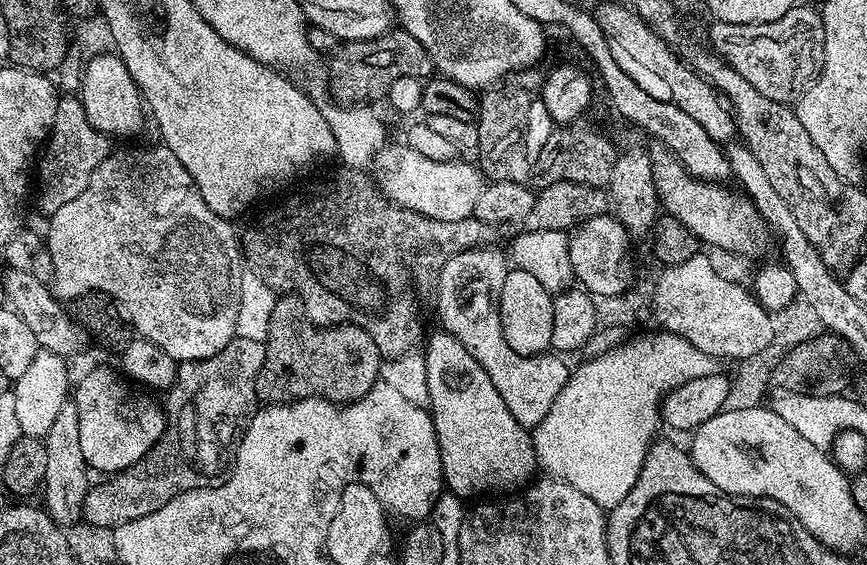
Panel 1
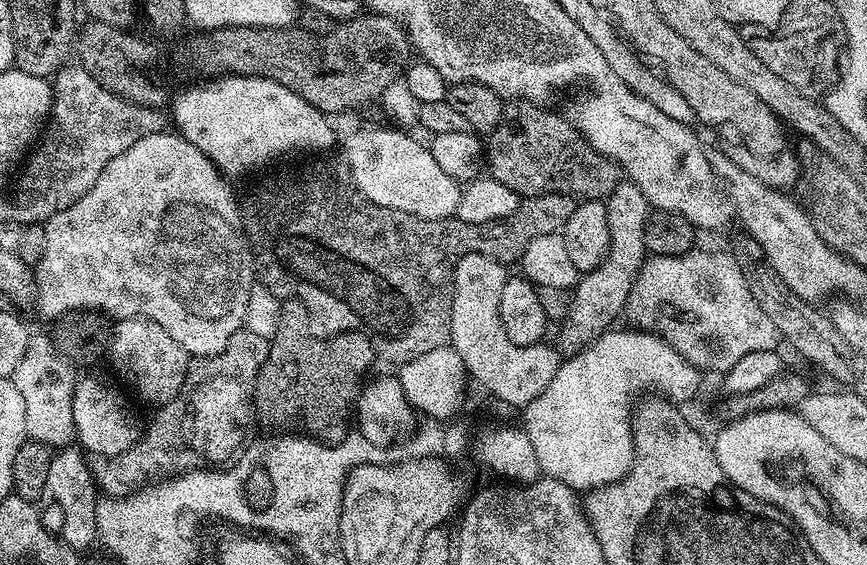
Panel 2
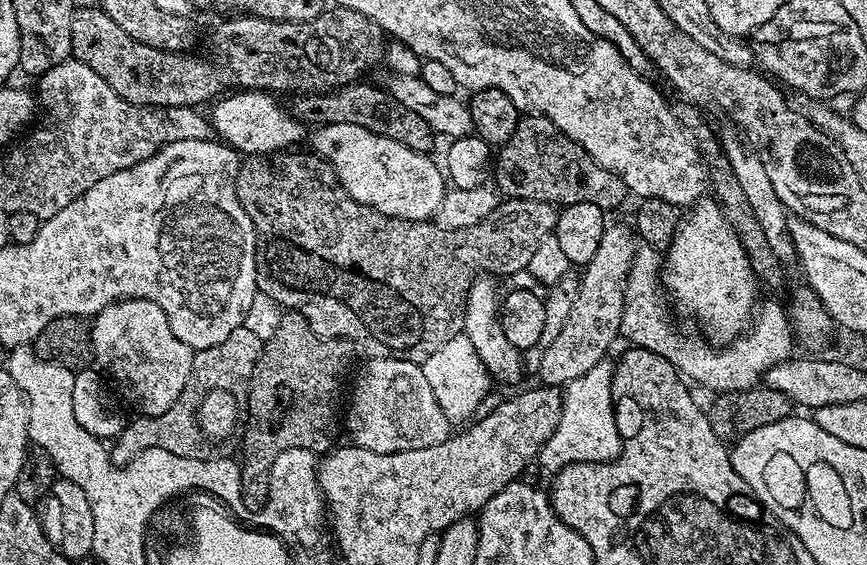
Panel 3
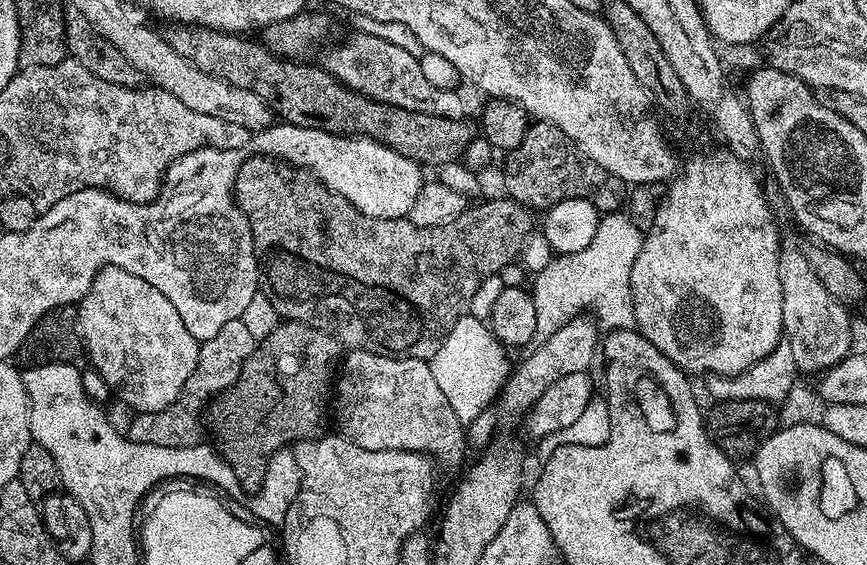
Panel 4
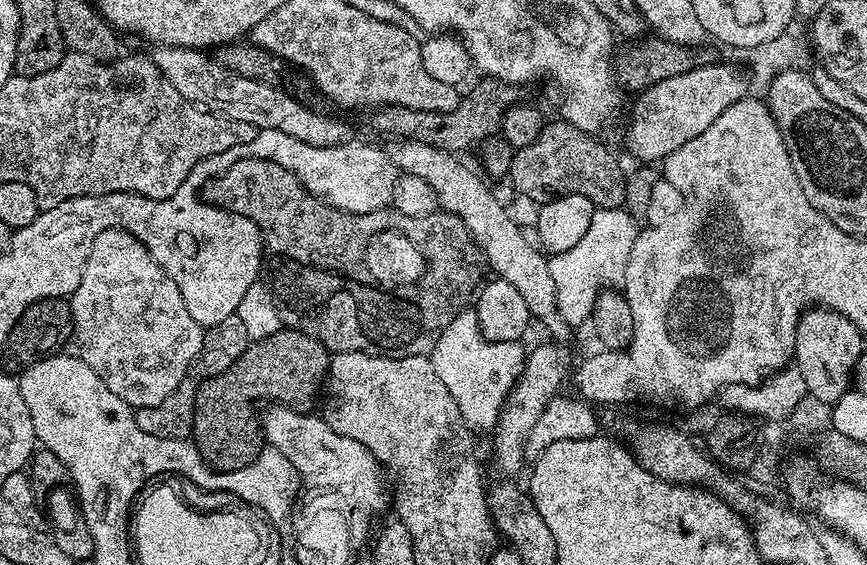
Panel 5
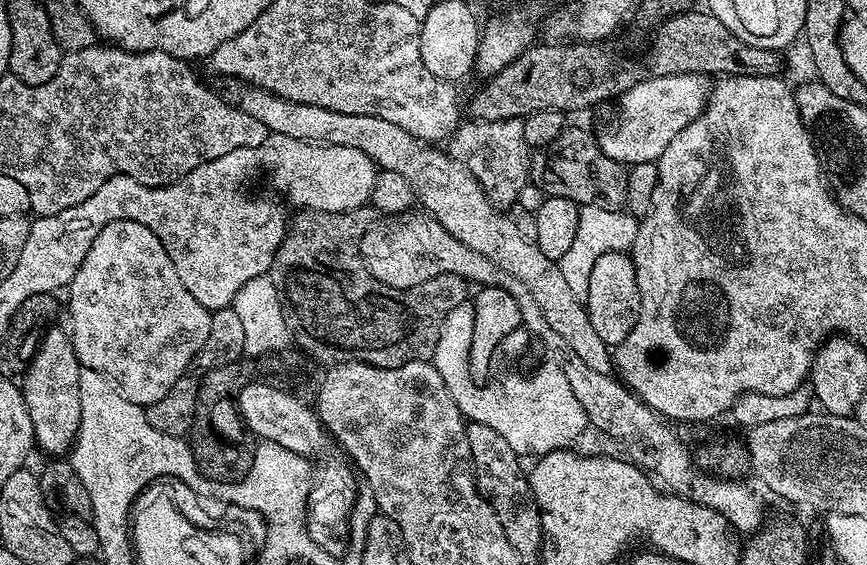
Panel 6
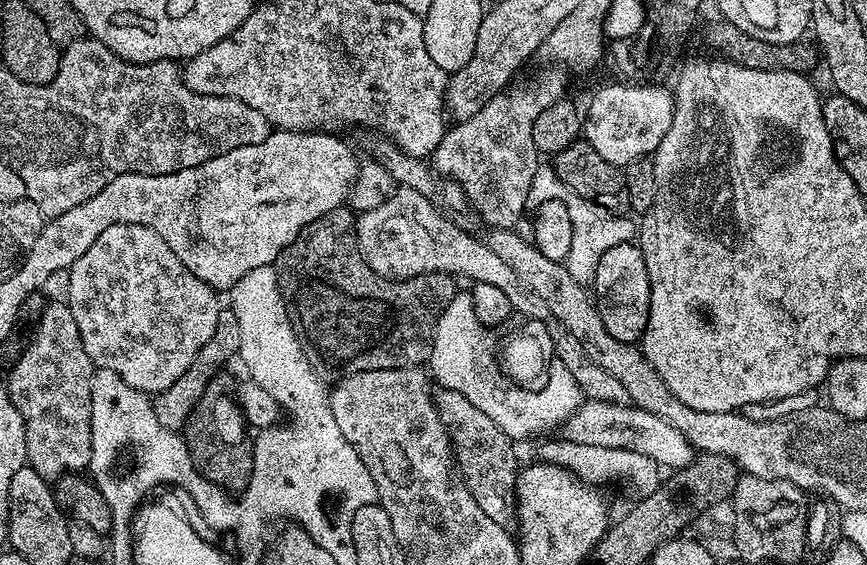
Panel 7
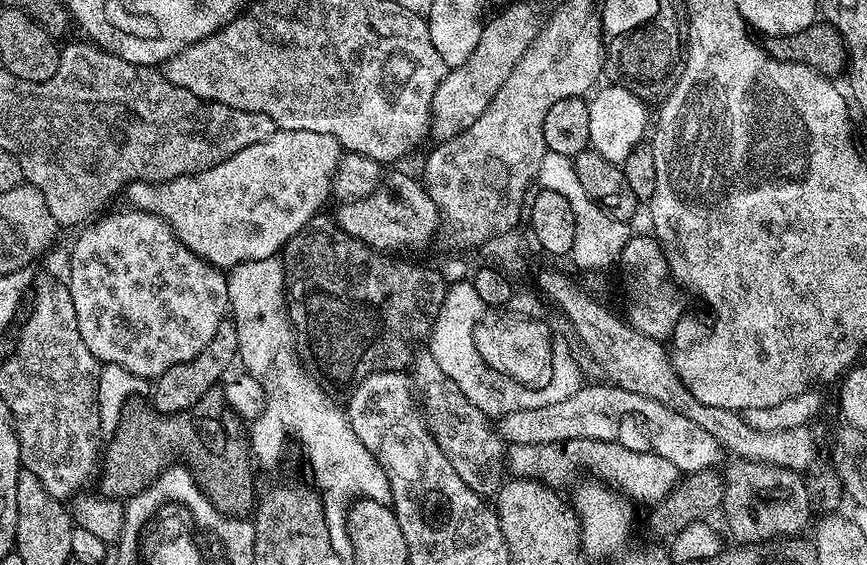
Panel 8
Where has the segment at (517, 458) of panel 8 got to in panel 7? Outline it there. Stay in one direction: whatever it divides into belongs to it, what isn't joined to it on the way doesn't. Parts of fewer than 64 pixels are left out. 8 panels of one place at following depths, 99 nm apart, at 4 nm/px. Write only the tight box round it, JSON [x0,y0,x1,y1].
[537,436,662,496]

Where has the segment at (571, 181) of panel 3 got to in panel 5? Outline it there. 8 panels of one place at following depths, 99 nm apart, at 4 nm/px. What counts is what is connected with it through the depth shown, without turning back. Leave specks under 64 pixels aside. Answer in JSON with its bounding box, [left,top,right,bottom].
[510,118,626,208]

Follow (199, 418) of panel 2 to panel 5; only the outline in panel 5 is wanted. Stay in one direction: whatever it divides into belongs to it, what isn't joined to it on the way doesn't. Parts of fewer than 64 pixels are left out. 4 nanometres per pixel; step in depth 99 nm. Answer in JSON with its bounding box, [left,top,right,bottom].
[134,315,249,440]

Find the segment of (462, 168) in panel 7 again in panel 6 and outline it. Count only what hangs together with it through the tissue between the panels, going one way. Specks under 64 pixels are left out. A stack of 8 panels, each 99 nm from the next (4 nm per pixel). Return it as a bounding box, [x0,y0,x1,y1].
[446,119,530,210]

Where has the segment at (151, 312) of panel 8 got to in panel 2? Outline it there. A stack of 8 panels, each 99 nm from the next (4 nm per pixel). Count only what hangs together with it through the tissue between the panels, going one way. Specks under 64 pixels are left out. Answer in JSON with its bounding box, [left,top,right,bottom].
[107,318,190,406]

